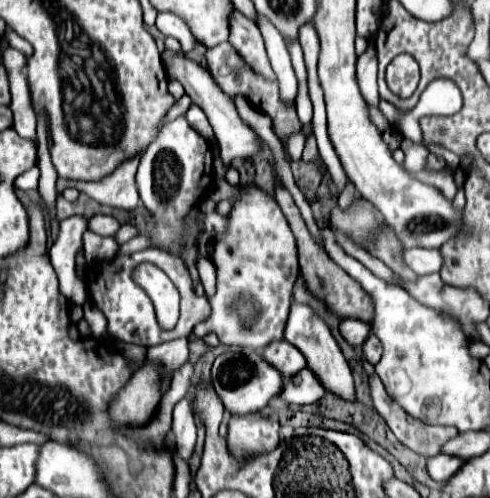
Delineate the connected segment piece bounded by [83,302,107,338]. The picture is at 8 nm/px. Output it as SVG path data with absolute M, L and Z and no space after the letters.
M85 302L83 308L85 308L85 320L89 322L91 332L95 334L95 338L107 336L107 330L105 330L105 316L103 316L91 302Z

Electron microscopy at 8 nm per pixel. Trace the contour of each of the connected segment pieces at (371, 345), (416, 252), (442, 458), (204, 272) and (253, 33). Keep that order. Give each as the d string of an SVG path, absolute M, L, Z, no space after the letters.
M371 334L371 336L365 340L365 344L363 344L363 354L365 354L365 358L367 358L373 366L379 362L379 358L381 358L381 354L383 354L383 346L381 346L381 342L379 342L379 338L377 338L375 334Z
M409 248L403 254L405 264L417 274L433 274L439 272L443 266L443 256L439 250L427 250L427 248Z
M439 454L435 458L429 458L427 462L427 472L433 476L433 480L437 482L447 482L453 474L457 474L457 470L461 470L461 466L465 464L465 460L457 458L457 456L449 456L449 454Z
M201 258L199 260L199 264L197 264L197 268L199 268L199 276L201 276L201 284L203 284L203 288L205 288L205 294L207 296L215 296L215 284L217 284L217 274L215 274L215 266L213 266L213 262L211 260L207 260L207 258Z
M237 10L231 14L231 36L229 36L229 42L237 50L241 60L255 74L259 74L263 80L277 82L277 76L275 76L275 72L273 72L271 64L269 64L269 58L267 58L267 52L265 52L265 44L263 44L263 36L261 36L257 24L251 22L249 18L245 18Z

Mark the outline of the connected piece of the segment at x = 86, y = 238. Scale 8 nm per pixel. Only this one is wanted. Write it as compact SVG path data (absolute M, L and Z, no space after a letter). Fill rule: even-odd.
M87 230L83 234L83 248L87 262L95 262L95 260L111 260L111 256L117 254L119 244L115 238L105 238Z

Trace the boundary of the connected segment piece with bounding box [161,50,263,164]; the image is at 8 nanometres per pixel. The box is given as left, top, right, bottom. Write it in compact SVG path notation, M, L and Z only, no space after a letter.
M165 50L161 56L163 56L165 64L167 64L169 76L171 76L173 80L179 80L179 82L183 84L187 96L207 114L209 124L211 124L211 128L213 128L213 132L215 132L217 144L219 144L219 148L221 148L221 158L223 158L225 164L231 164L231 160L235 160L235 158L251 160L253 156L257 156L257 154L263 150L263 140L257 136L257 132L255 132L251 126L247 126L247 124L239 118L233 100L215 84L215 80L211 80L211 74L209 74L205 68L201 68L201 66L195 64L193 60L187 60L185 56L177 56L175 52L169 52L169 50Z

